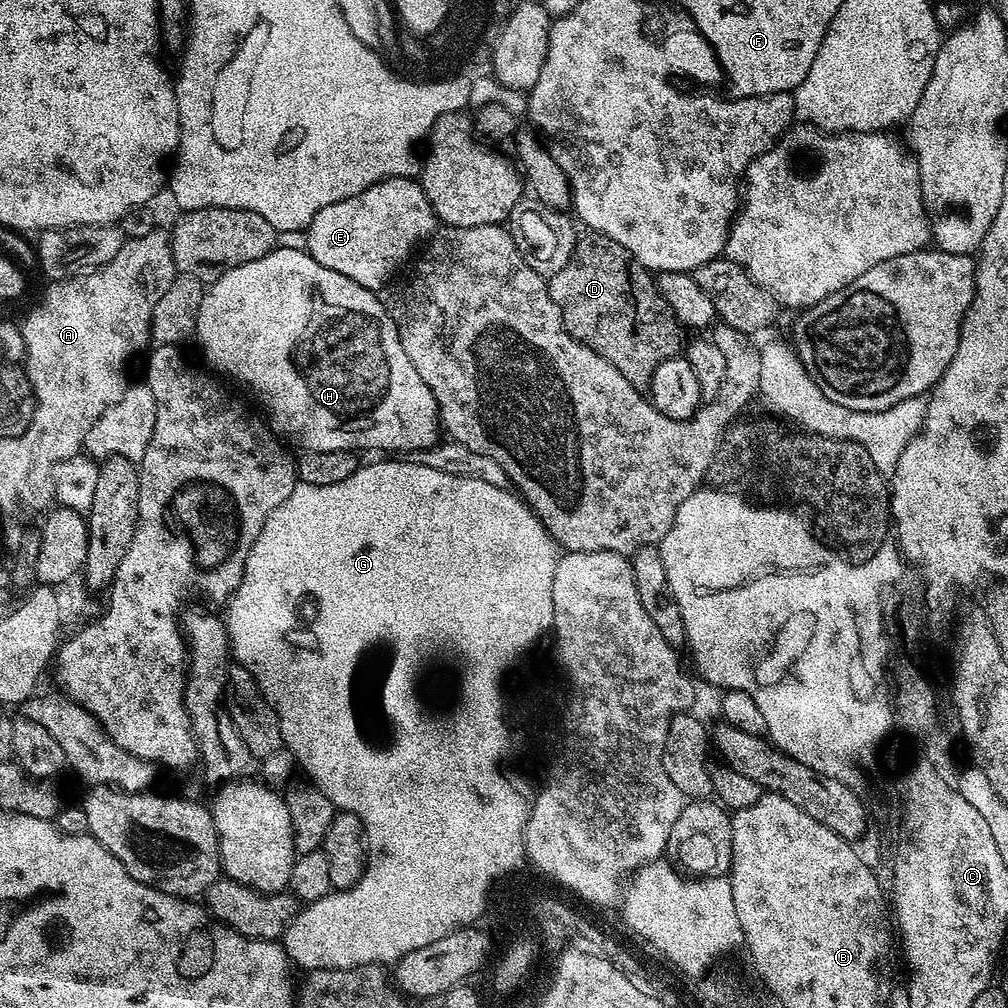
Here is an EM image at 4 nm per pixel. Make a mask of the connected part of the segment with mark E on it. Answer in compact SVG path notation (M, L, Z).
M391 176L362 189L354 198L318 210L306 229L306 250L326 270L338 270L358 286L380 290L412 247L423 245L437 227L436 215L420 183L406 176Z

